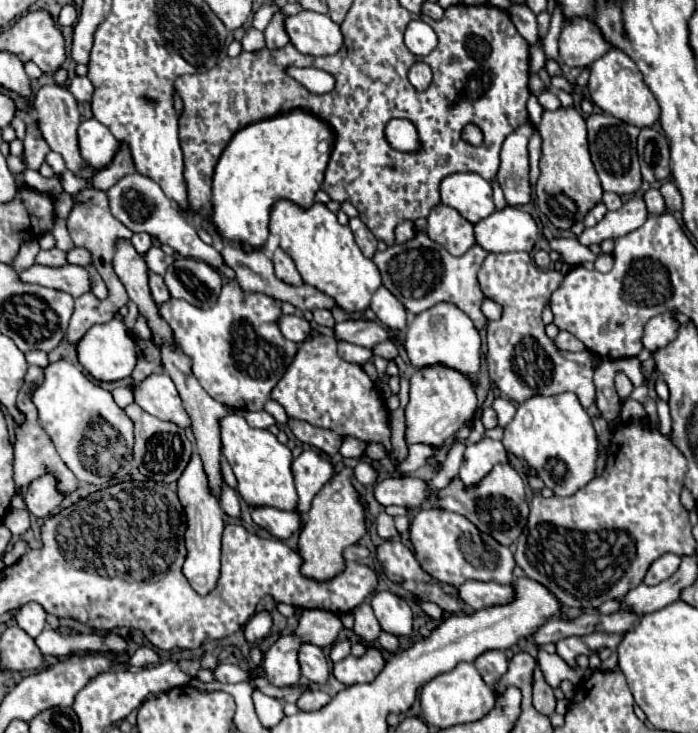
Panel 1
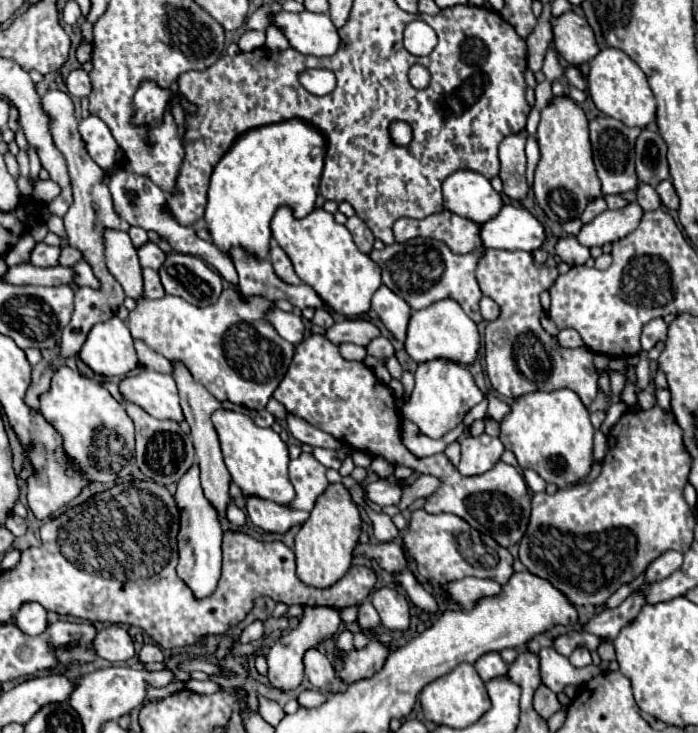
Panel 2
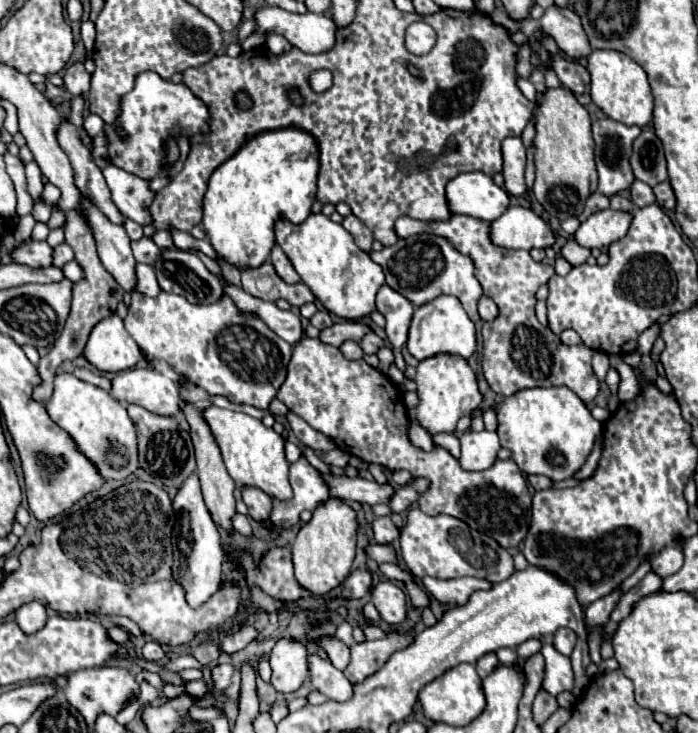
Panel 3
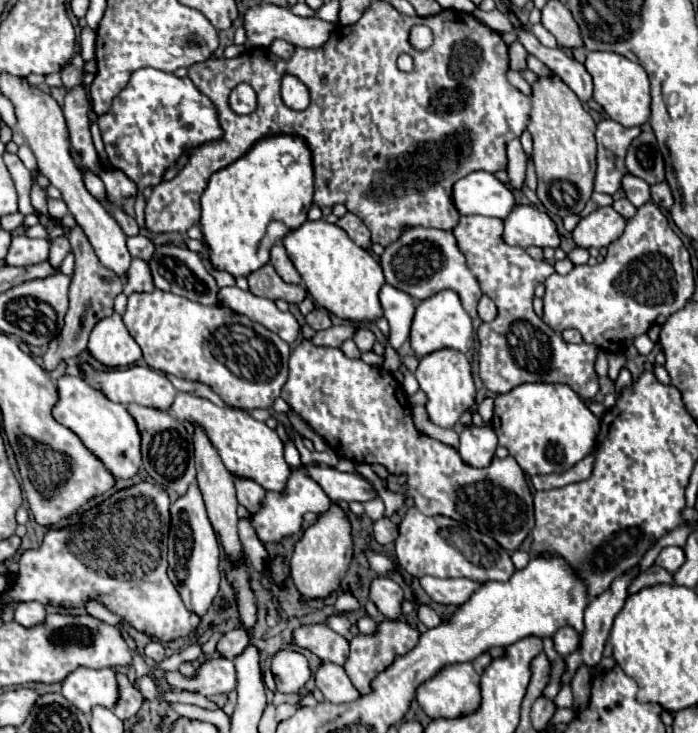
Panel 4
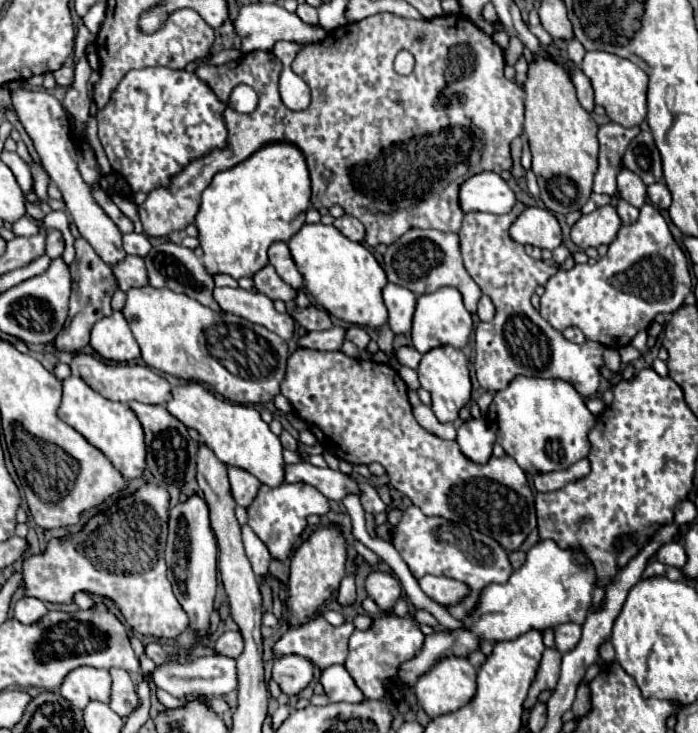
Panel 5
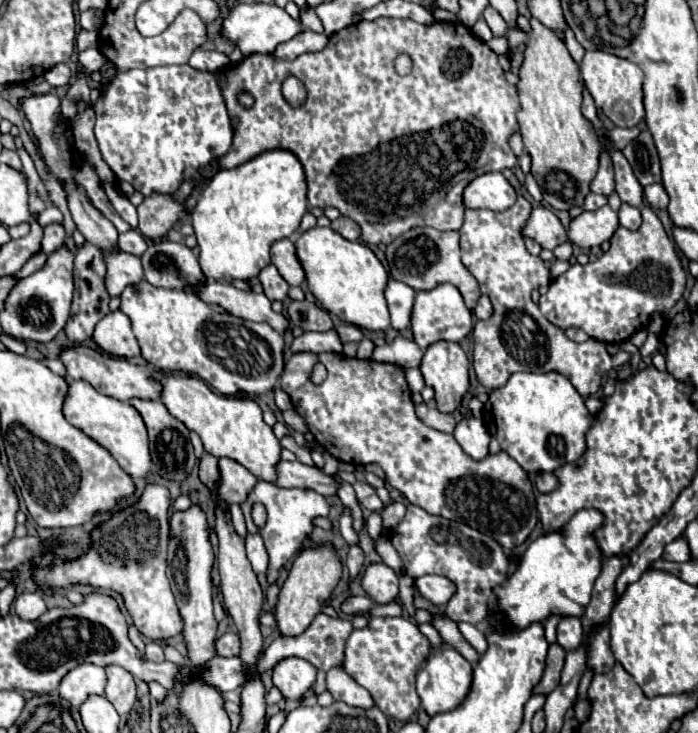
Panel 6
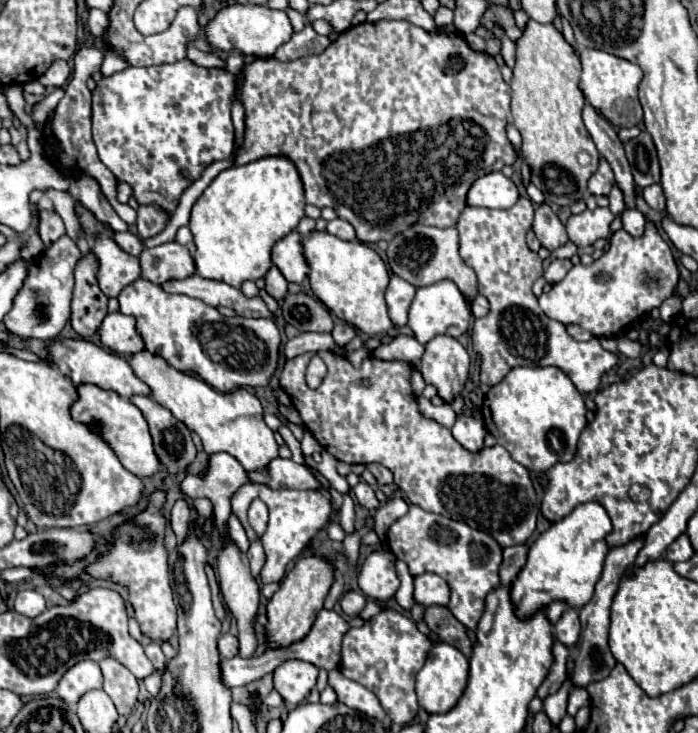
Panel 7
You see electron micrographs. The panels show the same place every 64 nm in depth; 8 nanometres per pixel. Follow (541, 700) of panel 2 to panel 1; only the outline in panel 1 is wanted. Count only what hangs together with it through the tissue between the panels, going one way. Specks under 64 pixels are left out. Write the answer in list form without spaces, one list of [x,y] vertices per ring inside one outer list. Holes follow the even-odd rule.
[[[540,668],[534,670],[534,708],[546,716],[550,716],[556,708],[556,698],[554,698],[552,686],[544,680],[544,674]]]

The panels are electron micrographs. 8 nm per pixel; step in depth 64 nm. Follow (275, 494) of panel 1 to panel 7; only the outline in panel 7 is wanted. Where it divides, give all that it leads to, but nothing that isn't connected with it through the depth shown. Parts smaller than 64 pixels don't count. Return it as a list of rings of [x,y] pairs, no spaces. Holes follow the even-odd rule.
[[[146,350],[134,354],[130,366],[134,374],[150,386],[152,398],[160,402],[164,408],[168,408],[178,420],[182,420],[192,432],[196,432],[202,438],[204,452],[214,452],[214,454],[228,452],[248,472],[262,472],[278,456],[278,444],[274,440],[274,432],[266,426],[262,418],[264,412],[260,400],[252,392],[238,388],[230,394],[220,394],[204,380],[174,370],[172,366],[166,364],[164,358],[152,356]]]

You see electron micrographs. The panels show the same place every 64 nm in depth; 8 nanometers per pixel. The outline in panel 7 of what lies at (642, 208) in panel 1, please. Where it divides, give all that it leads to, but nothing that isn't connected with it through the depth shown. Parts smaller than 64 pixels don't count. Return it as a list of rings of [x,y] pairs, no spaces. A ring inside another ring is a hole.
[[[596,208],[596,210],[584,210],[582,214],[570,216],[566,224],[568,238],[576,246],[592,246],[600,238],[610,236],[610,224],[616,216],[610,212],[610,208]]]

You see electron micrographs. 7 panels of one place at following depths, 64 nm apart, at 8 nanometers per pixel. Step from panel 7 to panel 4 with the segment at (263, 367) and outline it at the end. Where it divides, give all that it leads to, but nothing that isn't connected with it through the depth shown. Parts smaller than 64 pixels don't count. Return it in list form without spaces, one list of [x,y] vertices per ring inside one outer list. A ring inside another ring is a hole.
[[[154,290],[150,294],[134,292],[128,298],[128,308],[124,314],[124,324],[130,332],[130,336],[138,342],[142,348],[144,360],[150,368],[162,370],[166,374],[174,374],[184,380],[202,382],[210,386],[226,404],[236,408],[270,408],[272,402],[280,396],[280,390],[288,376],[288,356],[290,346],[264,328],[258,322],[248,320],[242,314],[232,312],[224,306],[204,306],[198,302],[192,302],[184,296],[176,296],[172,292]]]

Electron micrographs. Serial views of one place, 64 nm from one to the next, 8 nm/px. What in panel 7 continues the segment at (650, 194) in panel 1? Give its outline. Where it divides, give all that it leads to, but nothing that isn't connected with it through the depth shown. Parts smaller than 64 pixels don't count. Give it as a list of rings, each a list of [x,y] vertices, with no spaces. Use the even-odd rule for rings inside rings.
[[[590,104],[584,106],[582,118],[584,118],[586,130],[590,132],[598,152],[610,162],[610,166],[614,170],[614,176],[616,176],[616,186],[622,190],[626,206],[628,208],[636,206],[636,184],[634,184],[630,164],[628,164],[626,154],[624,154],[624,146],[616,136],[616,130]]]

